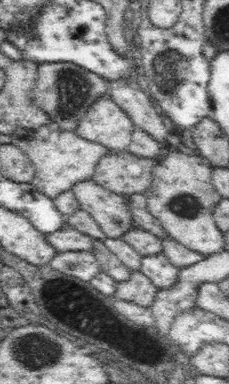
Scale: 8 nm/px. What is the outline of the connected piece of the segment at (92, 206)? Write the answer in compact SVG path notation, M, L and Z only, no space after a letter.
M92 179L76 184L71 190L78 199L80 208L94 217L106 237L118 239L135 226L129 212L129 195L110 192Z

